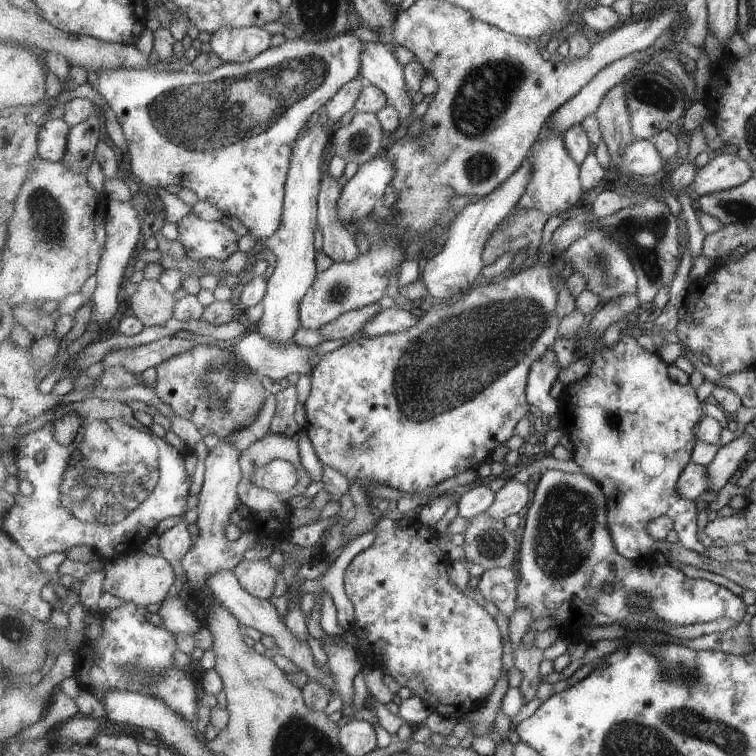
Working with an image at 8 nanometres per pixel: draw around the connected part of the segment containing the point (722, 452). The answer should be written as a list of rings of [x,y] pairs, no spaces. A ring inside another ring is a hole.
[[[740,436],[721,447],[714,461],[706,467],[709,480],[708,490],[717,493],[723,486],[727,486],[727,482],[735,476],[741,462],[745,460],[745,456],[754,445],[755,441],[751,444],[751,440]]]

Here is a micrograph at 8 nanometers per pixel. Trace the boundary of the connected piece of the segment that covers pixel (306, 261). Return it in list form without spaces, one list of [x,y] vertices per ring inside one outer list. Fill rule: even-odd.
[[[319,123],[298,136],[286,180],[282,226],[270,239],[261,242],[277,255],[277,264],[270,270],[268,289],[262,300],[263,314],[254,329],[279,344],[294,343],[295,332],[299,326],[302,326],[300,319],[302,300],[318,275],[317,266],[315,266],[315,256],[317,256],[315,230],[319,226],[317,224],[317,196],[321,188],[321,178],[323,178],[323,172],[321,172],[323,152],[327,150],[327,142],[330,142],[331,136],[332,132],[323,130]]]

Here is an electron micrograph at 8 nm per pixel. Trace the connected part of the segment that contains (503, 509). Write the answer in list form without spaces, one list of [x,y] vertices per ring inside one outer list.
[[[515,479],[508,480],[507,483],[496,492],[496,499],[491,508],[484,512],[488,517],[505,520],[509,514],[517,515],[526,502],[526,484]]]

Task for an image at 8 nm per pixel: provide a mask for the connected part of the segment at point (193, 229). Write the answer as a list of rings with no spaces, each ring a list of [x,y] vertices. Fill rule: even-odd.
[[[195,214],[185,215],[177,224],[176,240],[192,259],[225,261],[239,250],[239,234],[219,220],[207,221]]]

